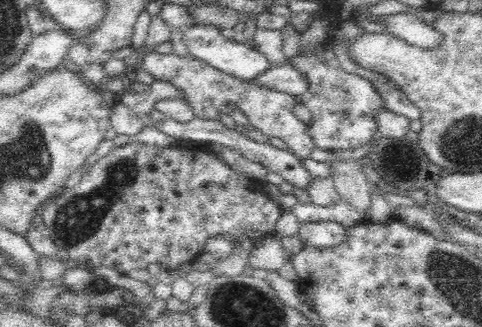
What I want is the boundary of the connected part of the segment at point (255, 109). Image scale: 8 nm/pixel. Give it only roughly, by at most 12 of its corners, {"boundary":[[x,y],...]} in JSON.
{"boundary":[[146,54],[156,81],[187,95],[196,118],[227,103],[299,158],[317,148],[298,99],[221,73],[194,57]]}

